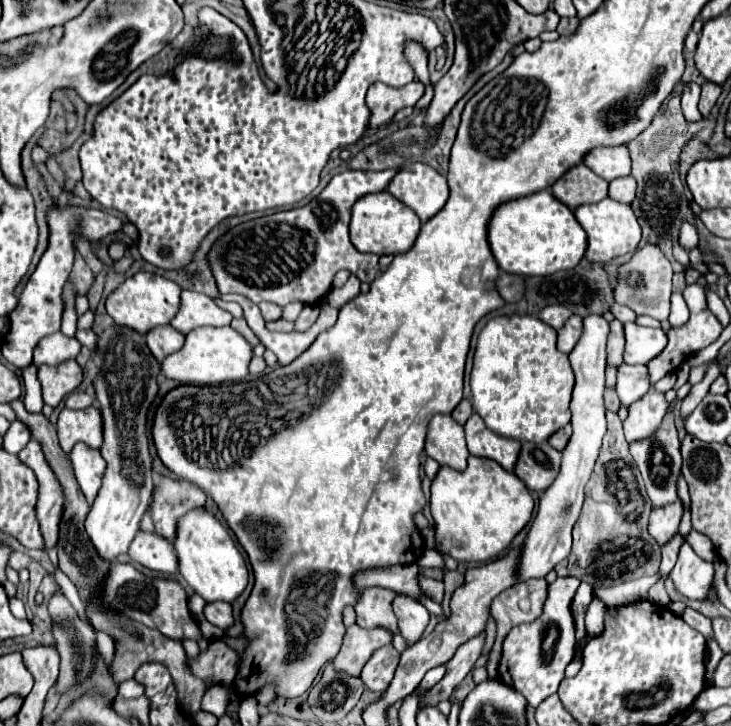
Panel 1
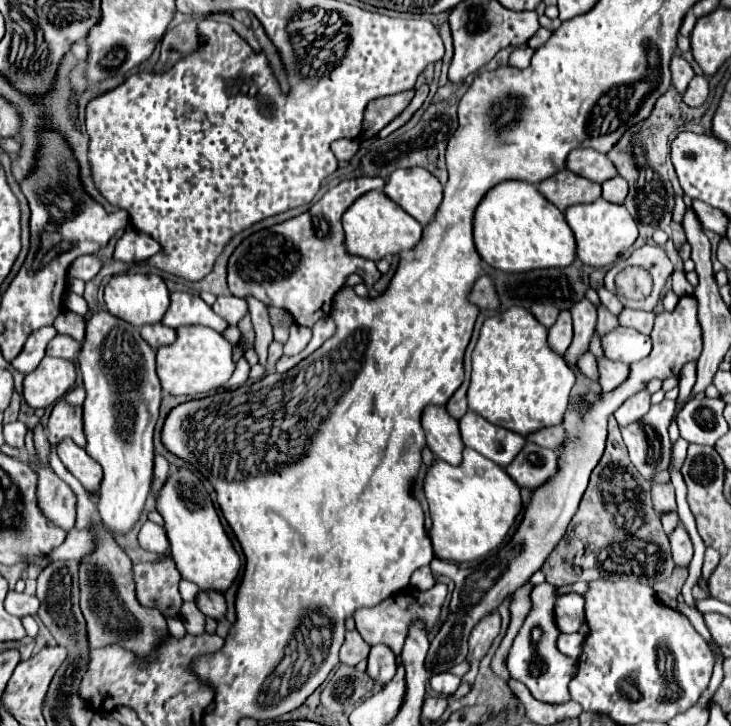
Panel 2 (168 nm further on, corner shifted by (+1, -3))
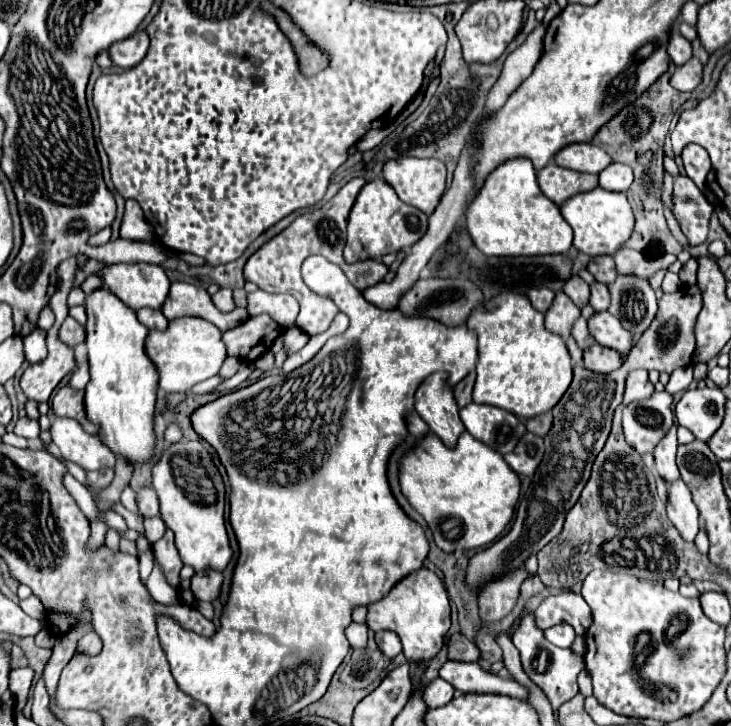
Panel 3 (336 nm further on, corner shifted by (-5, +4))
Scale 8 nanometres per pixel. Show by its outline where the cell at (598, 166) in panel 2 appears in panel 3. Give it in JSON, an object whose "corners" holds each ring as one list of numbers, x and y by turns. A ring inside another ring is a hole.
{"corners":[[577,142,569,144,567,148,561,148,555,154,555,164,575,170,575,172,587,172,587,174,599,174,607,164,611,164,611,158,603,148,593,146,589,142]]}

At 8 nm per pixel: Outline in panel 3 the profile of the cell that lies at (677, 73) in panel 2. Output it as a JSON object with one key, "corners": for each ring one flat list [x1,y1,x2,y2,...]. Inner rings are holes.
{"corners":[[673,26,669,32,669,46,667,46,667,54,675,64,685,64,693,54,691,54,691,42,685,40,679,34,679,28]]}

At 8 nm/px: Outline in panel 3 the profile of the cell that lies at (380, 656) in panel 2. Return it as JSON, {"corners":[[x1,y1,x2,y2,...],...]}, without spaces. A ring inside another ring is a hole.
{"corners":[[389,630,375,632,375,642,389,660,393,660,401,652,401,642,399,642,399,636,395,636,395,632,389,632]]}

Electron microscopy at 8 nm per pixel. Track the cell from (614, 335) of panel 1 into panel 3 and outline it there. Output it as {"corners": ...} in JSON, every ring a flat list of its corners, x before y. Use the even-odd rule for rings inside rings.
{"corners":[[591,282,589,288,591,288,589,304,595,310,607,310,609,308,609,290,607,290,607,286,605,284,599,284,599,282]]}

